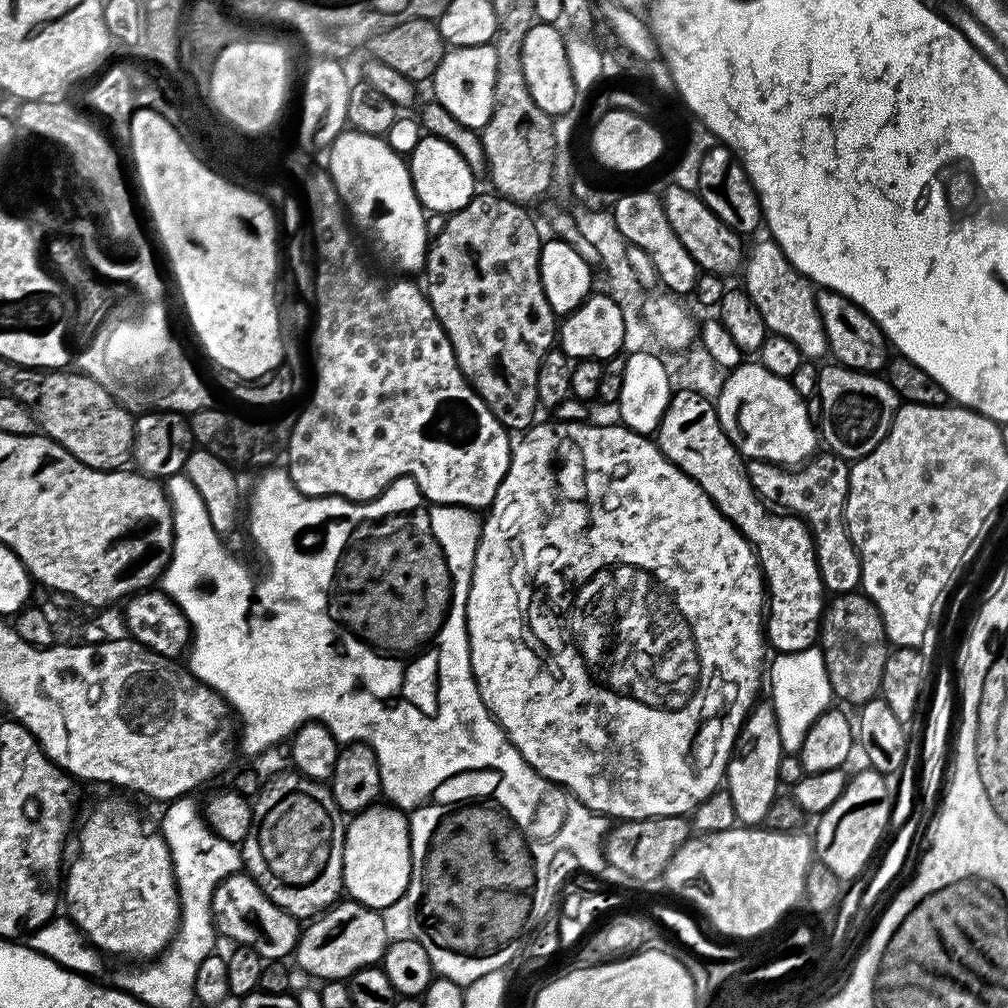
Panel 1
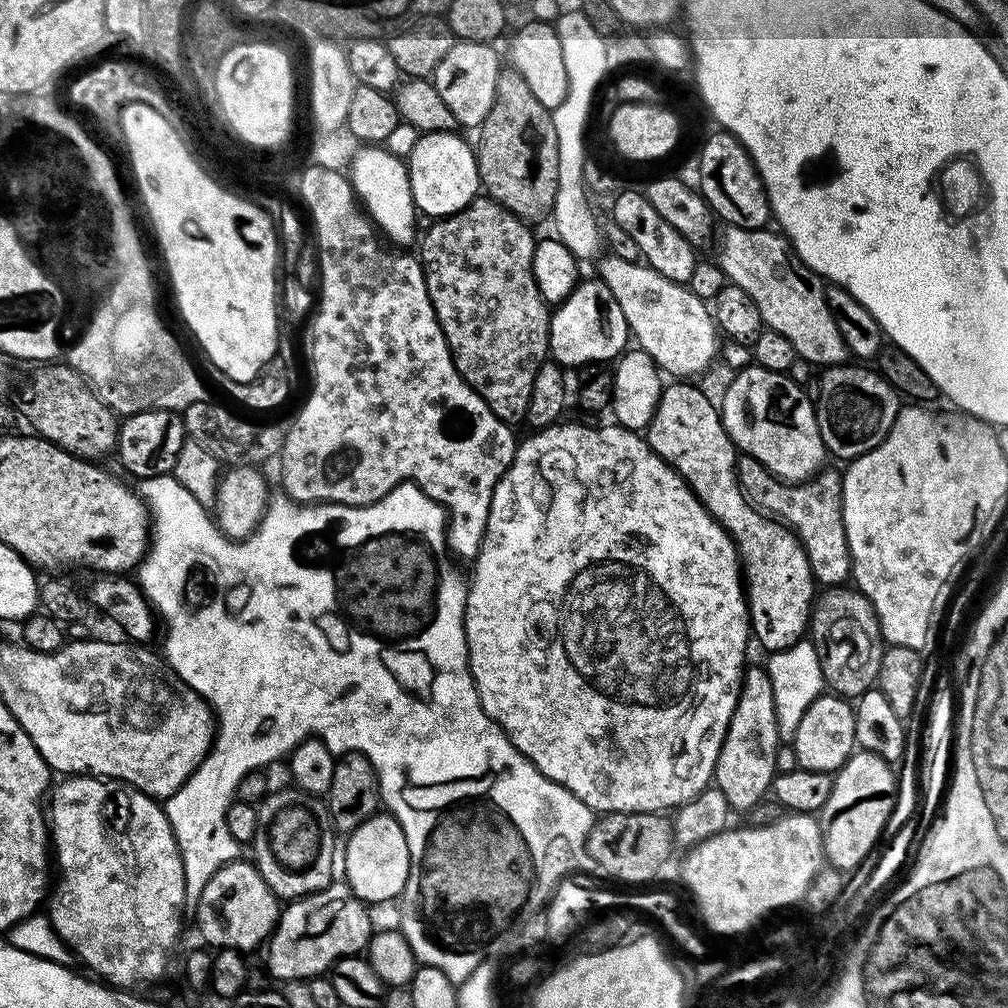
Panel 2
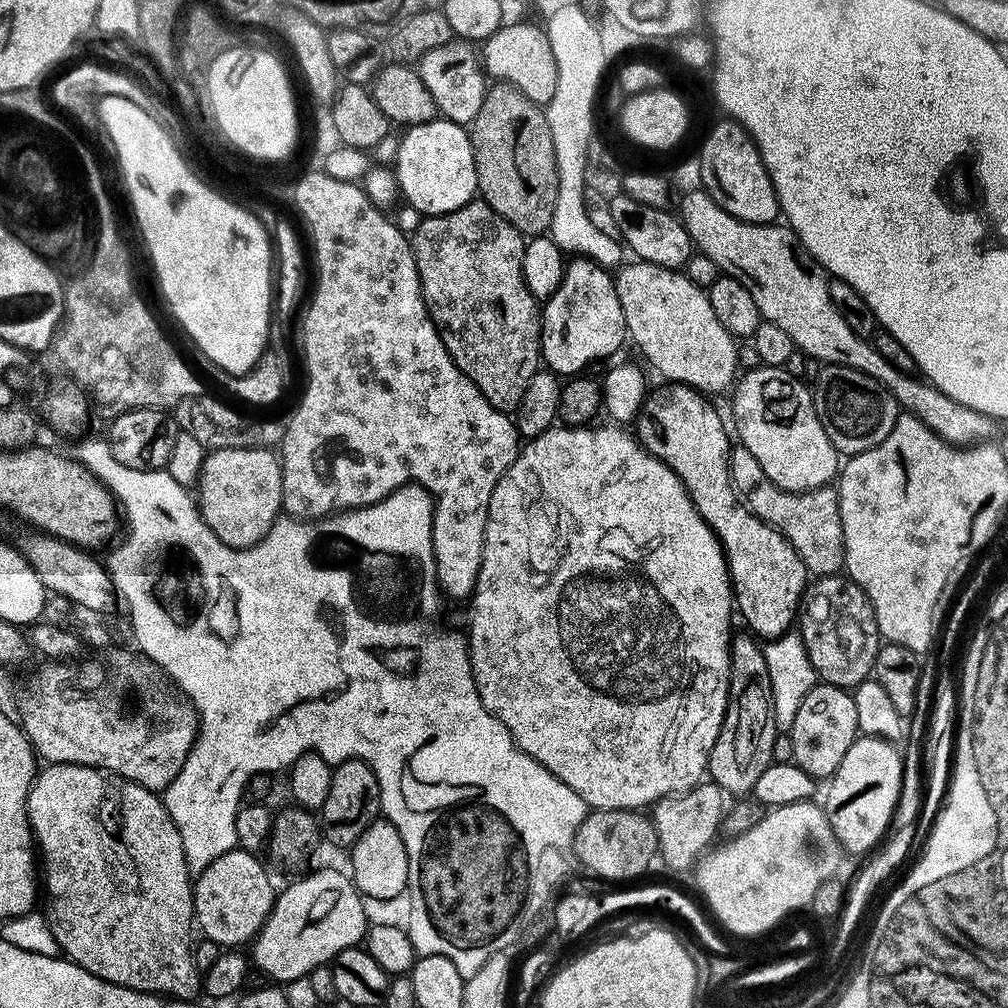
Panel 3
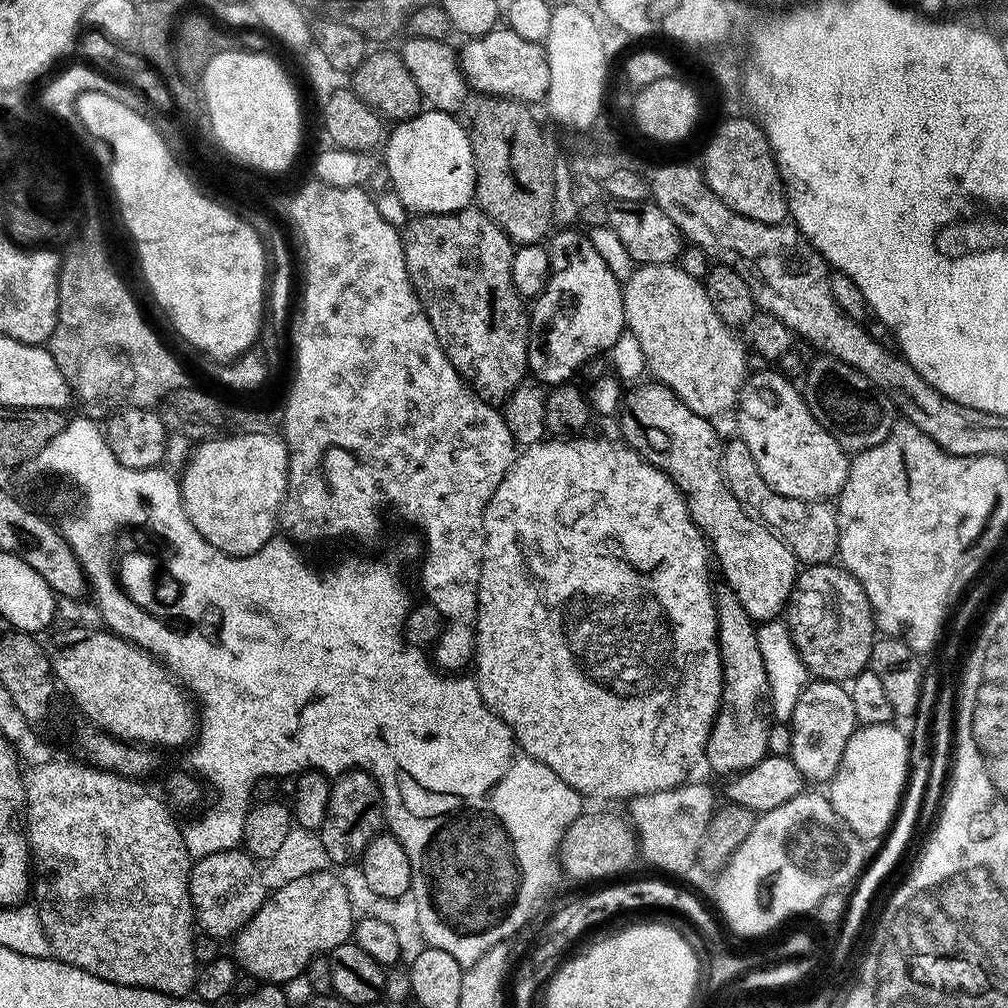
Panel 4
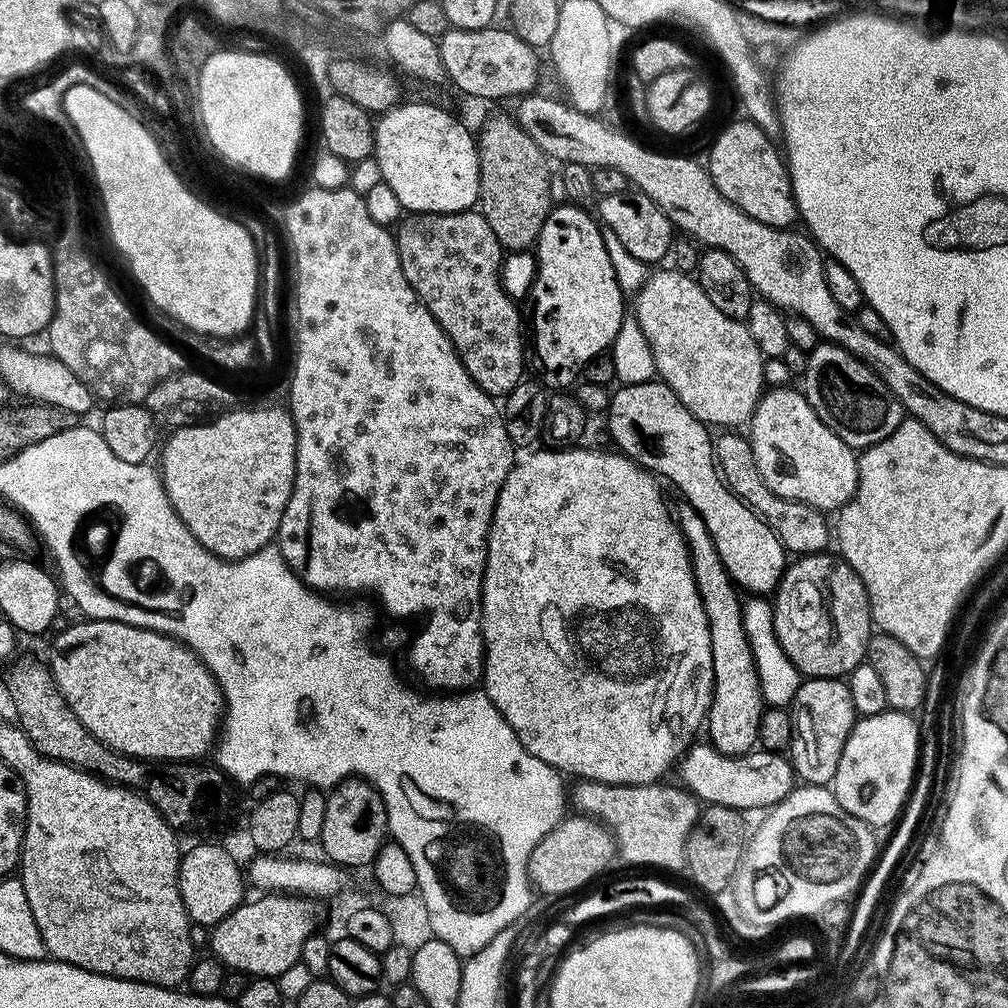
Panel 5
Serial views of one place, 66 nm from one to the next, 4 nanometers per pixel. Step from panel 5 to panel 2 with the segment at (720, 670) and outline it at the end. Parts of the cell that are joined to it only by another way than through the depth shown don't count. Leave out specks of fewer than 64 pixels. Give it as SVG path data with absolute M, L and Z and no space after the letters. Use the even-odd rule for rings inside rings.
M749 667L744 674L740 697L728 723L724 741L718 750L714 773L714 786L726 794L729 809L747 814L754 805L769 795L776 771L776 749L782 743L781 721L774 706L774 686L768 677L767 667Z

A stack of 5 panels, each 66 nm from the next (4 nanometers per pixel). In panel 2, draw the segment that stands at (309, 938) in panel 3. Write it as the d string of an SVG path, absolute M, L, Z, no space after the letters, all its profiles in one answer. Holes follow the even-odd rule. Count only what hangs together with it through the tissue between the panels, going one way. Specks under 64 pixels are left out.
M333 882L318 892L311 892L300 900L293 900L280 913L280 922L276 931L267 941L268 968L281 982L307 981L327 973L336 961L346 956L363 953L374 935L372 916L369 905L352 893L351 888L344 882Z

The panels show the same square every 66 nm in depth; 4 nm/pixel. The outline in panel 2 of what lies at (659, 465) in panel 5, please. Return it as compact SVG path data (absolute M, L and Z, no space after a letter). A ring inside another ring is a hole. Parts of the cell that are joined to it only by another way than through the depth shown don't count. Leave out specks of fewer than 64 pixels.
M672 382L672 385L665 387L660 394L660 401L658 406L654 410L652 415L652 420L648 424L646 429L646 439L648 445L662 457L662 459L667 462L675 472L688 483L689 488L692 489L692 492L696 497L702 502L704 509L708 511L710 515L715 518L719 524L726 529L729 536L732 537L732 540L736 544L736 552L740 556L740 566L742 569L742 579L744 581L744 591L746 593L746 599L748 601L748 618L750 621L750 632L754 637L755 643L756 640L765 648L765 653L771 654L774 652L781 652L786 650L790 646L794 646L800 640L805 639L806 633L809 631L808 628L808 615L812 612L812 604L814 608L814 597L818 592L818 585L815 580L812 579L812 571L810 570L810 562L806 558L806 550L798 542L798 538L793 534L791 530L785 528L779 520L772 519L771 516L766 516L764 513L760 512L758 509L752 507L748 503L748 499L744 497L744 492L740 489L740 483L736 477L736 461L738 459L738 449L735 444L732 443L730 437L728 437L728 431L724 429L724 424L720 420L720 409L712 400L703 392L700 388L695 388L695 383L692 382Z

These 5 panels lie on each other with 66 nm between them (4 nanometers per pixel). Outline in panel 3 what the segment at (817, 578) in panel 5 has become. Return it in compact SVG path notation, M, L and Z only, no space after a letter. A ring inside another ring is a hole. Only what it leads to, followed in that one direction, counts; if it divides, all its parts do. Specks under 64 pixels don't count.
M840 574L821 576L811 588L816 595L816 604L824 608L825 616L818 617L813 624L799 625L798 628L801 638L804 639L812 669L823 683L851 690L873 675L876 652L882 643L880 631L875 619L868 618L868 621L864 621L856 616L840 617L844 612L844 604L861 603L860 588L853 580Z

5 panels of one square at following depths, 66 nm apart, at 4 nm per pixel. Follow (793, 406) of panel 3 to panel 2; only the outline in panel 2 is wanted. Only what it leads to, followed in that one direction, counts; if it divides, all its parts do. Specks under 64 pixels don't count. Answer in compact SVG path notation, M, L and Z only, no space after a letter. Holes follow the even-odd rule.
M749 366L729 382L724 401L718 404L720 420L737 449L761 460L775 476L789 482L812 479L821 471L820 452L825 451L813 397L804 391L785 373ZM791 456L801 461L788 460Z

